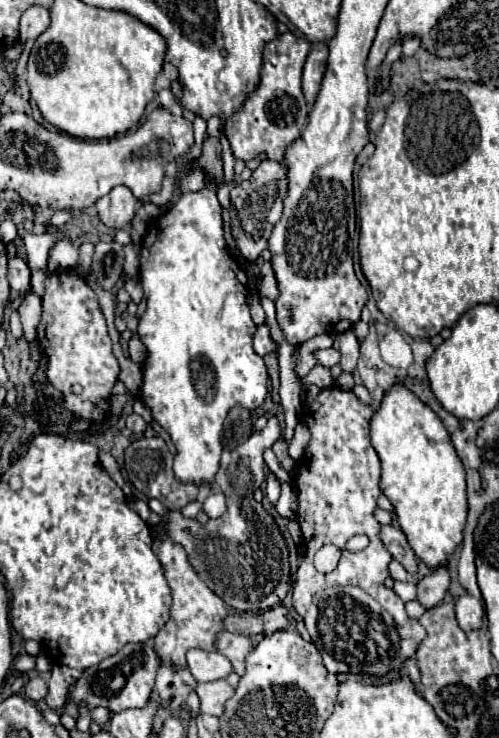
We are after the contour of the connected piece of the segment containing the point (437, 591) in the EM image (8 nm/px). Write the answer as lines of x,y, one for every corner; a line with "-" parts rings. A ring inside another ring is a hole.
438,566
432,570
428,578
422,578
418,582
418,602
426,608
434,608
442,602
446,590
450,586
450,574
446,566

